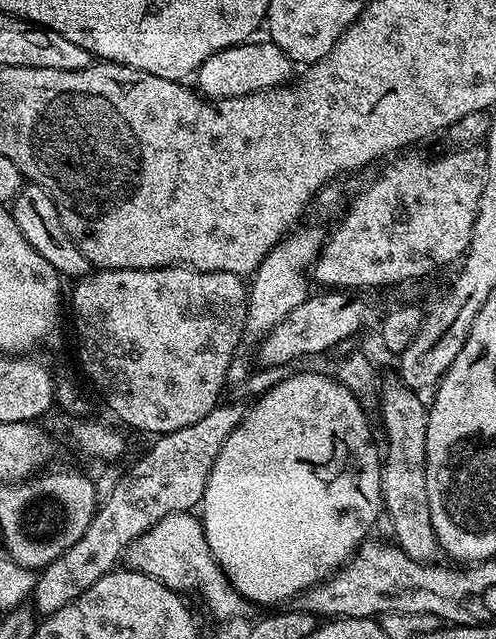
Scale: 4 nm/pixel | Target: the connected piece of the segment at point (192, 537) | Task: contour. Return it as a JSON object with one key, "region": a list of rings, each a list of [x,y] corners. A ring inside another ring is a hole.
{"region":[[[192,512],[172,513],[159,519],[159,523],[155,523],[155,527],[143,531],[143,535],[139,535],[130,543],[129,548],[125,550],[123,561],[128,568],[135,572],[151,575],[151,579],[159,579],[159,583],[163,583],[168,589],[174,589],[182,595],[194,593],[195,596],[201,597],[202,603],[209,608],[210,615],[218,617],[221,621],[229,621],[232,617],[241,617],[245,612],[250,612],[249,602],[243,595],[239,595],[239,591],[235,591],[235,587],[219,567],[215,555],[211,555],[211,547],[207,547],[205,529]]]}

